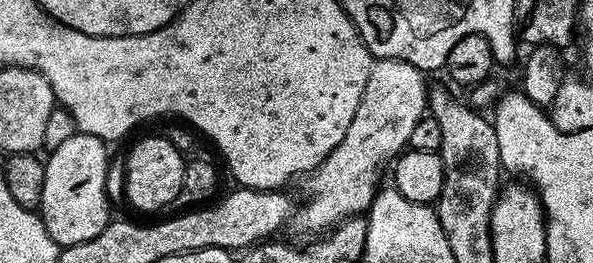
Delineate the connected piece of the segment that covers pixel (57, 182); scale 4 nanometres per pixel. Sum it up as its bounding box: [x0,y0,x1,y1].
[40,132,112,247]

